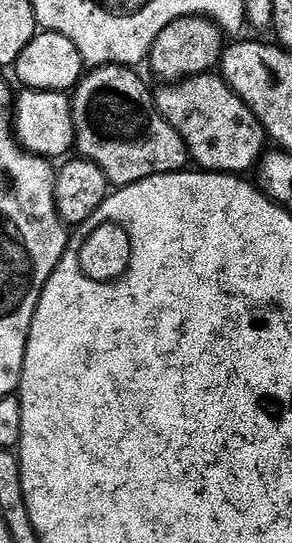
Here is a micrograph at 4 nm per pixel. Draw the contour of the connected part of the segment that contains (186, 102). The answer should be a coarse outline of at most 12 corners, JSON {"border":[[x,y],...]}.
{"border":[[225,79],[161,84],[155,105],[202,171],[241,176],[263,127]]}

